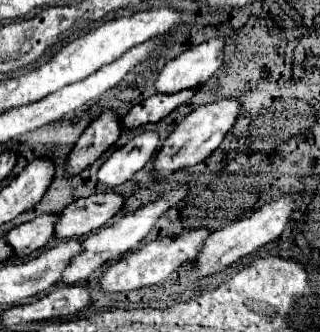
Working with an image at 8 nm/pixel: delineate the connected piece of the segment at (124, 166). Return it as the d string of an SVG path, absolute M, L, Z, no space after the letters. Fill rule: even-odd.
M143 131L105 159L101 165L97 179L107 187L117 187L131 179L139 169L145 167L149 159L153 159L159 147L159 133L157 131Z

